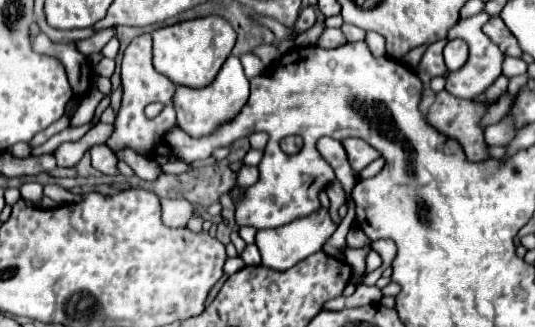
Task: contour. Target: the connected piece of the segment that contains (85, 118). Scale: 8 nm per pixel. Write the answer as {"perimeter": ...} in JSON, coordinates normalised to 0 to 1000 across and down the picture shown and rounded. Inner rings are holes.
{"perimeter":[[[185,275],[163,281],[163,287],[155,294],[155,306],[151,306],[151,318],[148,318],[144,343],[140,343],[140,355],[133,361],[133,385],[163,379],[163,373],[174,361],[174,349],[178,349],[178,336],[181,336],[181,324],[185,324],[189,306],[193,306],[193,287],[189,287]]]}

